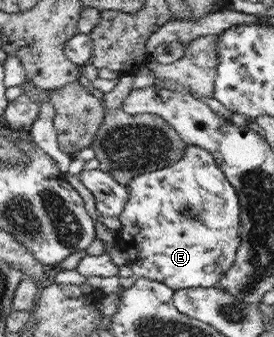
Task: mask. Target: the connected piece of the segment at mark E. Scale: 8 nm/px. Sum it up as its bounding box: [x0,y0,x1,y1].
[118,145,243,290]

